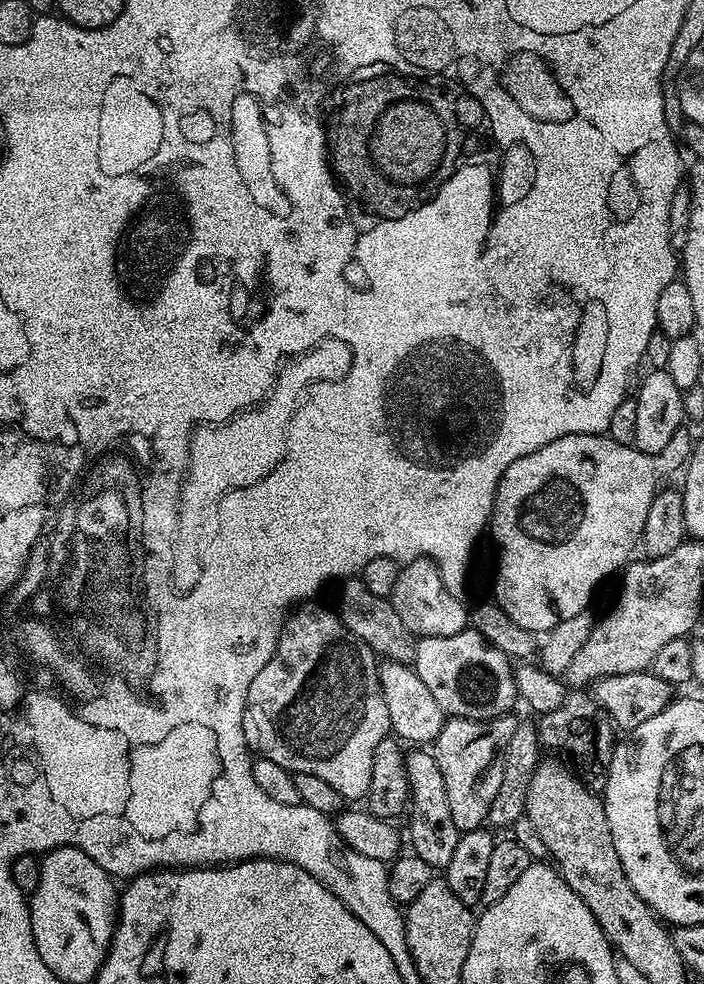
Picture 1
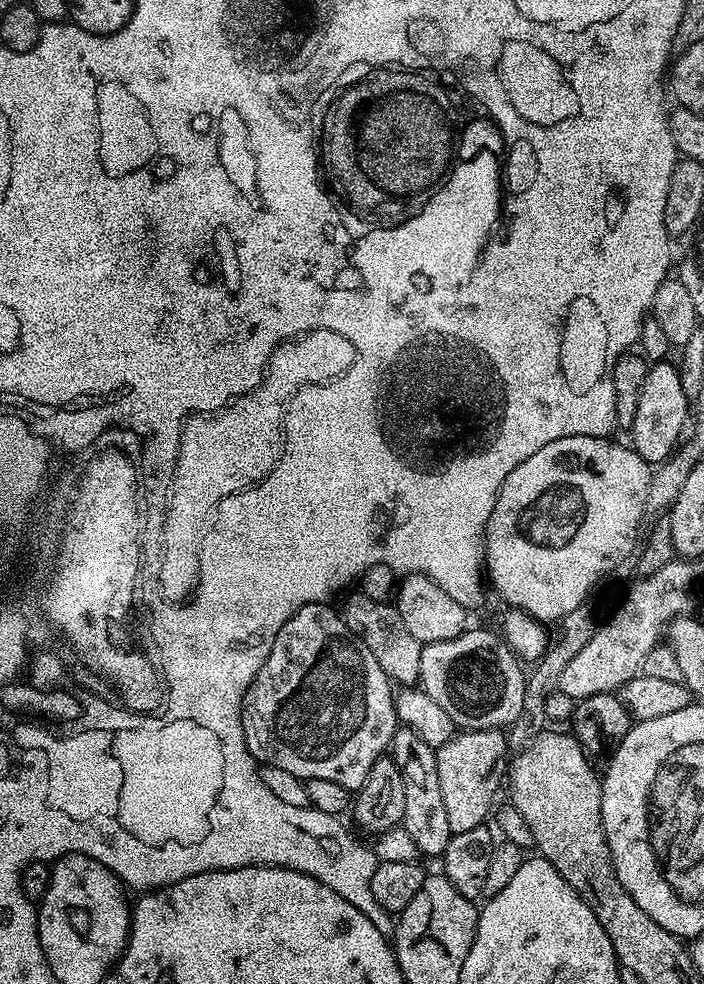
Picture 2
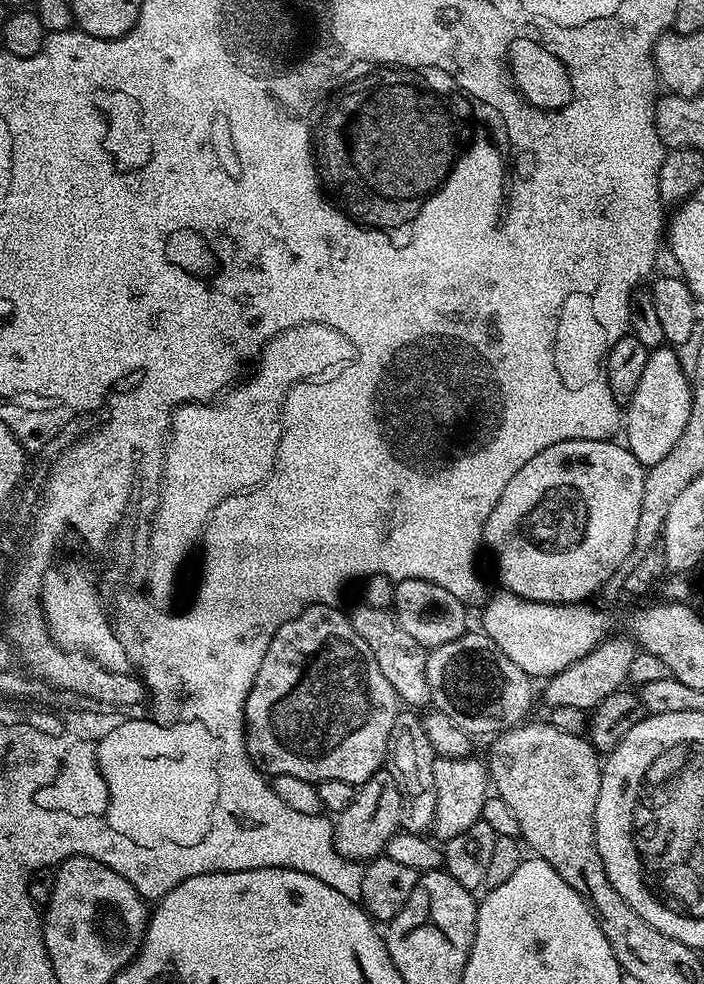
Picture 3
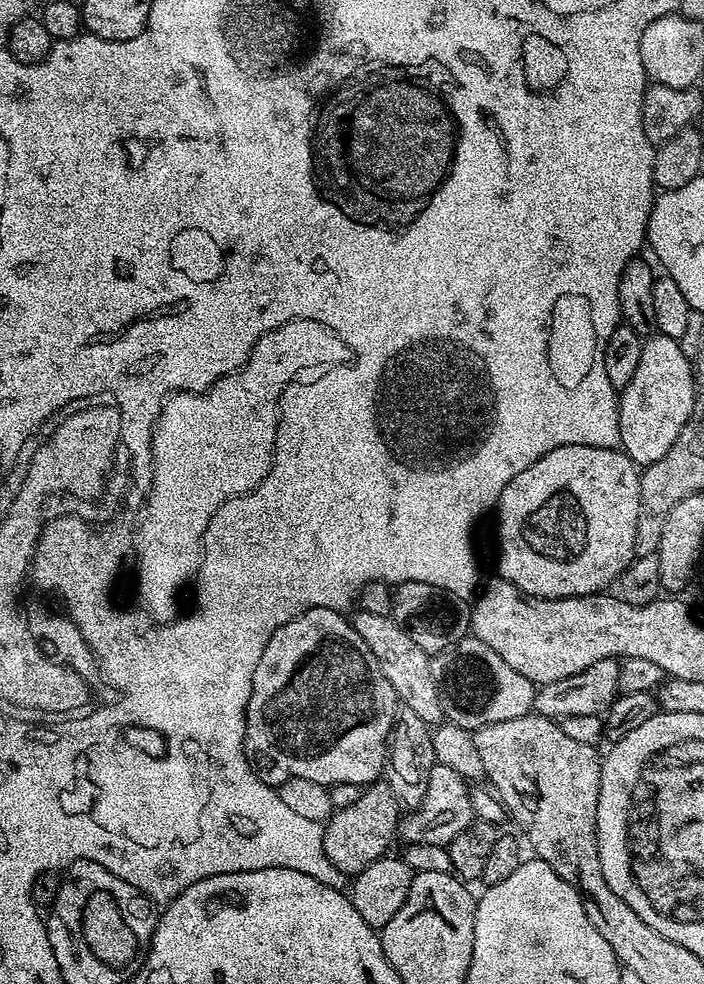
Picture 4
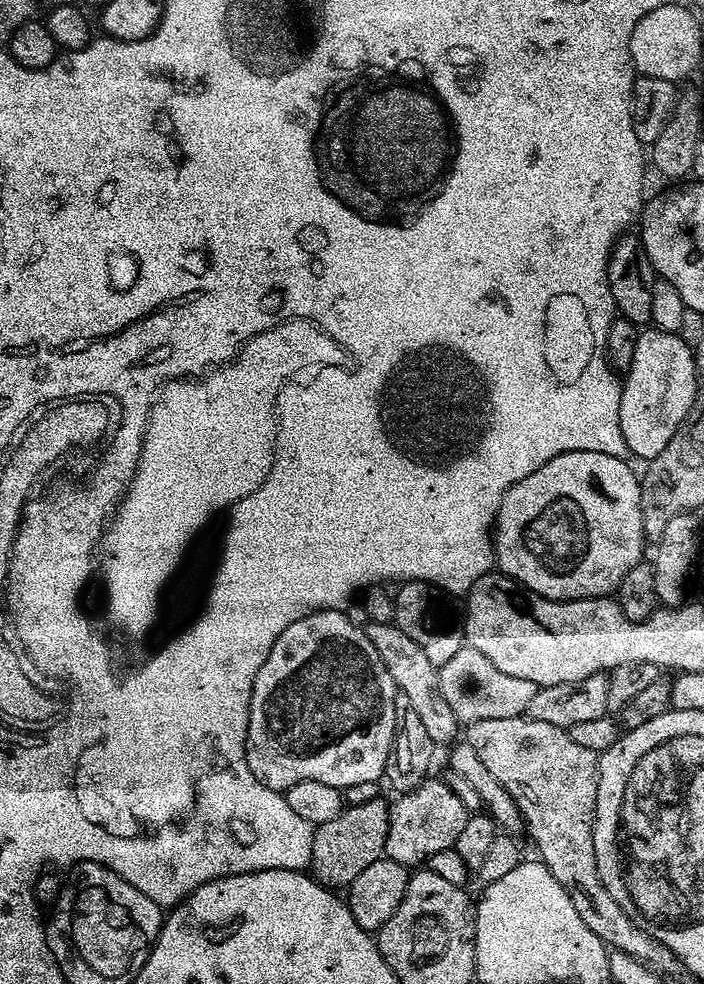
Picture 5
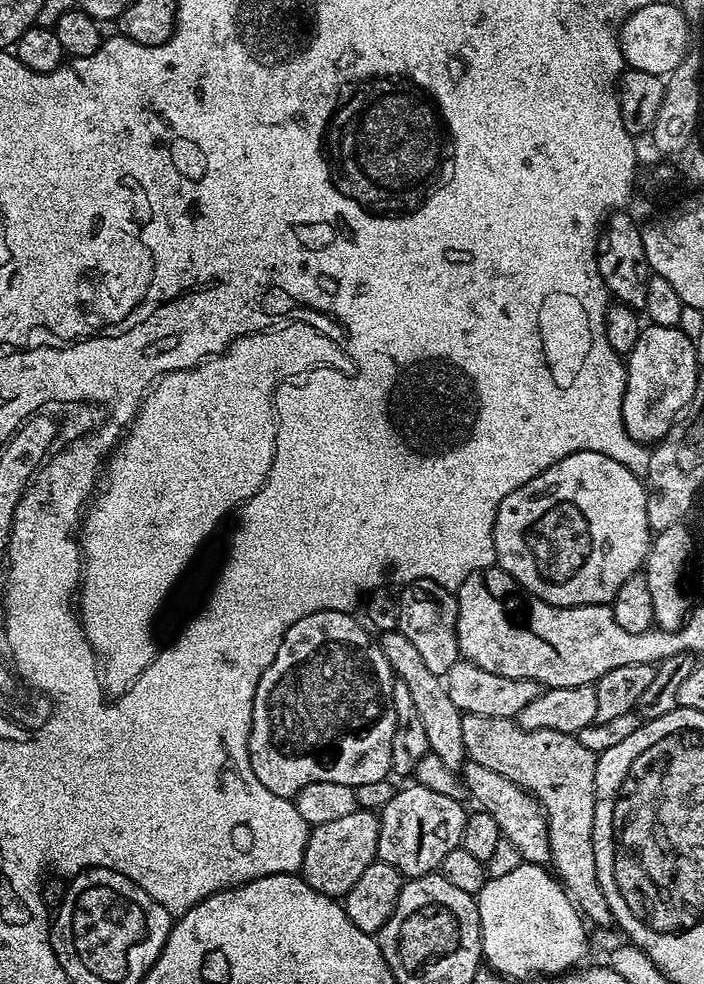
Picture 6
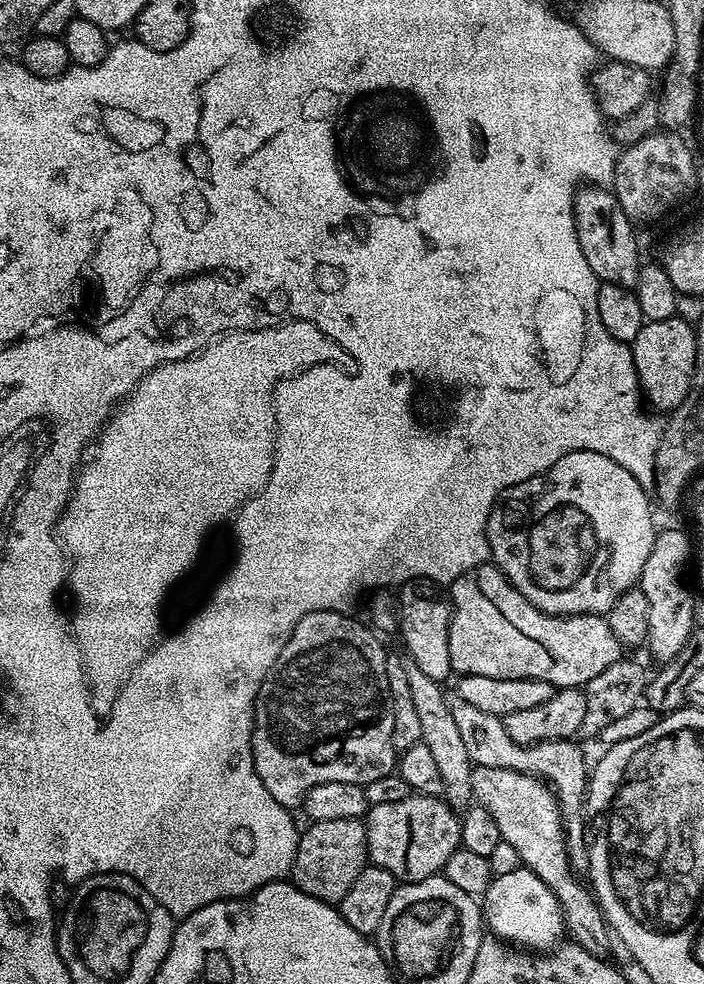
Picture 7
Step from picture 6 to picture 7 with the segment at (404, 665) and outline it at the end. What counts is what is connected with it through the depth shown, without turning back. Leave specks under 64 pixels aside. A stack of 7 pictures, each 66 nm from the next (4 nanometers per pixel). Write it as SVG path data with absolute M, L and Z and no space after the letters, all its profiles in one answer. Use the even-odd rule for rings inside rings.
M414 666L409 667L408 677L410 678L410 694L414 701L414 707L418 713L422 734L422 743L430 750L431 757L437 762L438 778L444 787L442 798L453 810L463 810L473 803L472 795L472 770L473 763L470 754L466 754L466 746L462 743L458 726L450 714L448 697L441 681L422 674Z

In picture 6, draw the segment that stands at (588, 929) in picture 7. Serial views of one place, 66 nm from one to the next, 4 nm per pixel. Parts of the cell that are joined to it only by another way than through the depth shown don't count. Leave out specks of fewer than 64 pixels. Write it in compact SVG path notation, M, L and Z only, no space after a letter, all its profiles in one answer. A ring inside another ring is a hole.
M468 760L463 765L462 779L468 787L471 799L477 800L480 803L477 805L483 811L494 814L494 822L498 822L501 837L514 842L514 847L518 854L522 854L525 864L547 865L551 861L548 817L525 788L510 782L510 778L502 778L502 774L494 774L494 770L486 770L486 766L478 766L478 762L473 760Z

